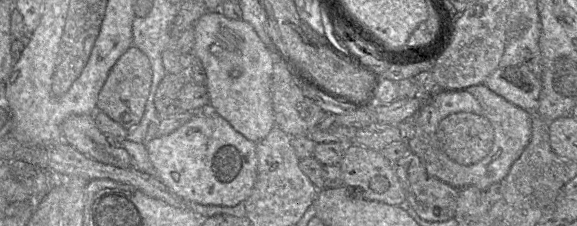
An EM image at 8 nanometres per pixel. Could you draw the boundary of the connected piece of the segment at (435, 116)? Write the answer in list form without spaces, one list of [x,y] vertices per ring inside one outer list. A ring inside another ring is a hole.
[[[479,84],[456,92],[428,97],[412,118],[405,119],[397,127],[401,133],[401,141],[410,145],[413,153],[422,159],[429,176],[458,189],[475,186],[482,191],[487,191],[489,187],[500,183],[508,175],[514,162],[528,146],[532,134],[532,112],[514,105],[485,84]],[[457,112],[484,115],[493,126],[492,149],[486,158],[476,164],[461,165],[449,158],[439,146],[437,140],[439,123],[448,115]]]

